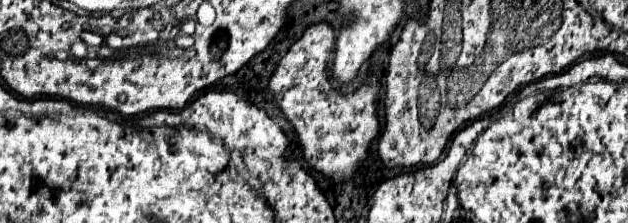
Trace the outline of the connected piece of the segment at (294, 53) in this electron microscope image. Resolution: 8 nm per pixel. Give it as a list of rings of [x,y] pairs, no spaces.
[[[327,21],[309,25],[301,39],[289,47],[289,51],[275,67],[269,79],[269,91],[273,93],[273,103],[291,123],[305,163],[329,177],[333,183],[345,183],[359,171],[373,139],[379,135],[379,77],[369,75],[367,81],[351,93],[335,91],[333,79],[327,73],[335,37],[337,31]]]

